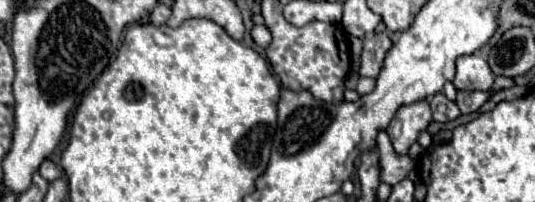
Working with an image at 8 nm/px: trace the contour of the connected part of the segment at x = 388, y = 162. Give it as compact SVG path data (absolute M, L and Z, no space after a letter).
M381 129L377 133L377 147L381 153L381 181L389 183L389 185L397 185L403 177L407 177L407 173L412 171L416 162L408 155L397 155L389 135L385 133L385 129Z

